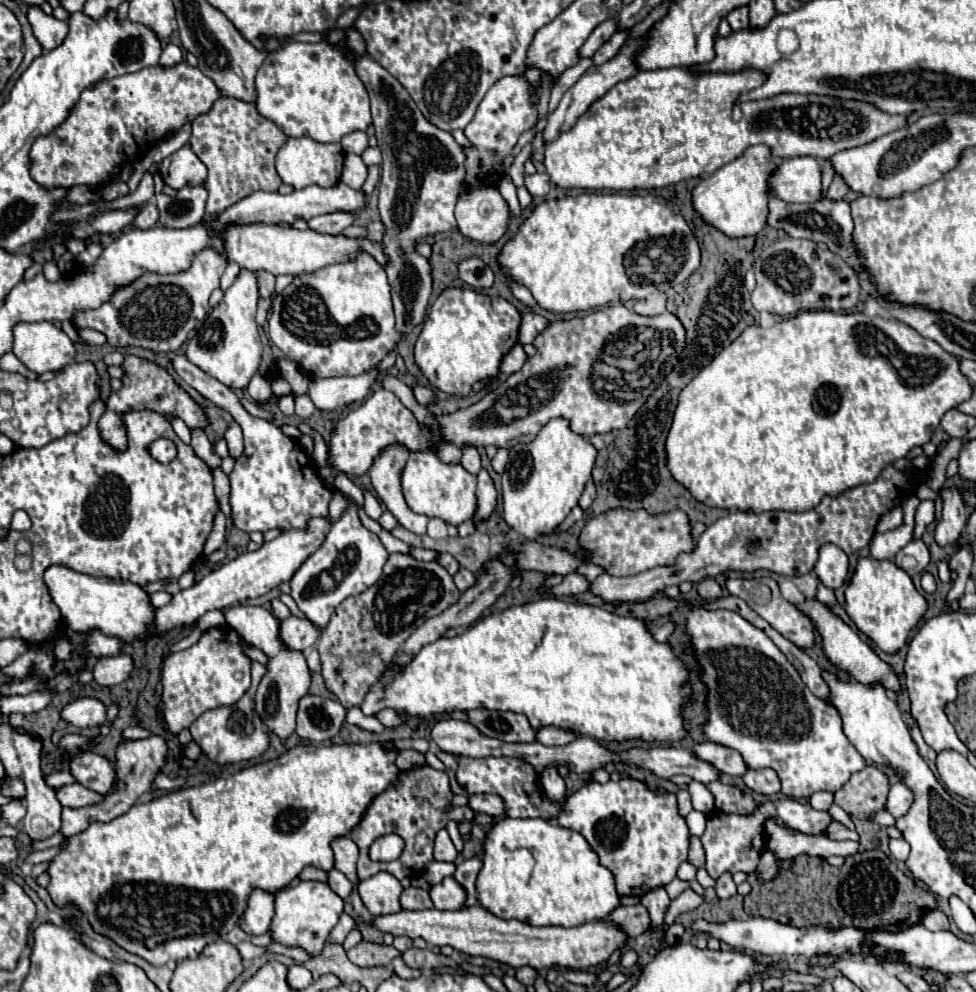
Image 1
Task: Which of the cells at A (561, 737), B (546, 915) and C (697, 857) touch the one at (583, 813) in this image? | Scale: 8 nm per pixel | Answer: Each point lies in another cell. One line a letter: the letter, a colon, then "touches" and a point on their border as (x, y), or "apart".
A: apart
B: touches (593, 852)
C: touches (687, 847)

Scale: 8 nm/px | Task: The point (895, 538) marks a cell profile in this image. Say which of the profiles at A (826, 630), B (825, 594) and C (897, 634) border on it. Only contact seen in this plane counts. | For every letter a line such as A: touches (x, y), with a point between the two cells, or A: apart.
A: apart
B: apart
C: touches (880, 559)

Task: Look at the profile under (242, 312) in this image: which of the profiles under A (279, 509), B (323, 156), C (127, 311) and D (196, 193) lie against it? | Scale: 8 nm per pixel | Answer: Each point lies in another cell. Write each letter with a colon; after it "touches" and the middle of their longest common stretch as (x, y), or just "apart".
A: touches (207, 373)
B: apart
C: touches (205, 319)
D: apart

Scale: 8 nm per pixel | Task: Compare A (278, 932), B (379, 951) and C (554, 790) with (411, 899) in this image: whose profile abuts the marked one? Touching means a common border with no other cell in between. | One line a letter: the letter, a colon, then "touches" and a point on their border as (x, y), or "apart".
A: apart
B: apart
C: apart

